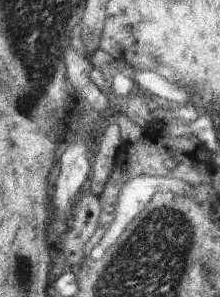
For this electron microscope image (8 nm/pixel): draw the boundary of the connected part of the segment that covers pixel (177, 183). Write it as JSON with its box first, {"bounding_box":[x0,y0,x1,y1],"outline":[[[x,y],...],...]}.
{"bounding_box":[90,174,194,260],"outline":[[[141,174],[127,181],[121,187],[113,222],[90,252],[93,260],[99,260],[105,254],[105,250],[113,246],[113,242],[117,242],[117,238],[123,234],[129,222],[139,212],[143,212],[145,204],[149,204],[157,191],[167,191],[184,197],[191,197],[194,194],[193,186],[178,178]]]}

